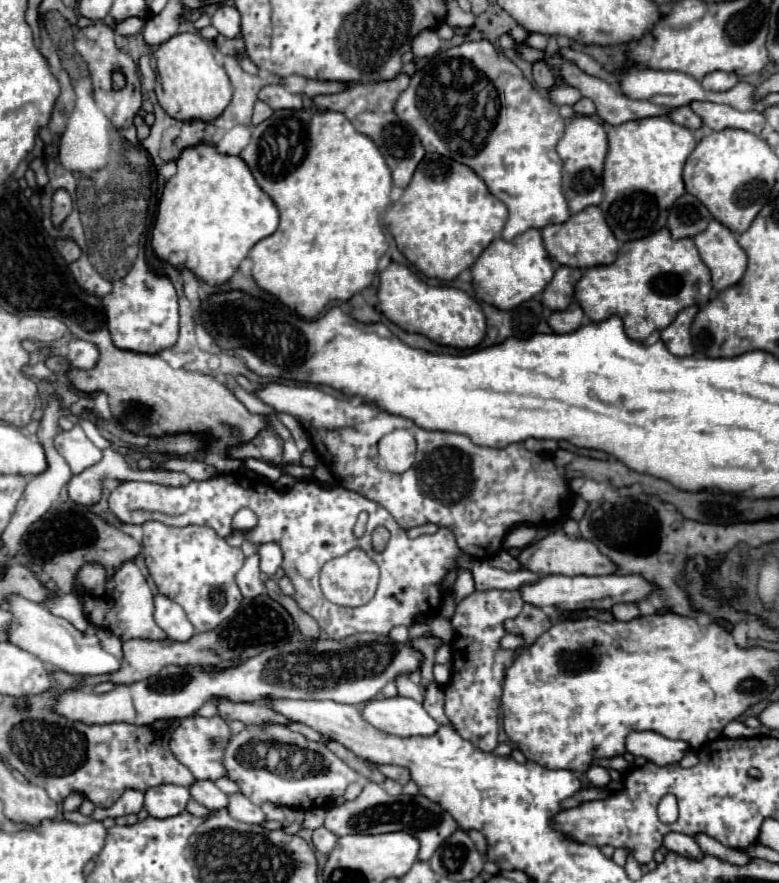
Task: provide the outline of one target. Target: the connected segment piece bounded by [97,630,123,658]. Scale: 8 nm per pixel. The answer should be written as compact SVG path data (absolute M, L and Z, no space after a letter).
M99 630L97 632L97 638L99 638L99 644L103 646L103 650L107 650L109 654L113 654L115 658L121 658L123 656L123 652L121 652L121 640L117 636L111 636L111 634Z

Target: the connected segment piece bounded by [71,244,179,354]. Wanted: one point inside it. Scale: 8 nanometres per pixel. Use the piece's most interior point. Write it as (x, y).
(142, 313)

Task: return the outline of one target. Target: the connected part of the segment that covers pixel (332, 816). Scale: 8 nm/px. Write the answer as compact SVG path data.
M367 782L361 794L353 802L345 802L341 806L333 806L327 810L325 828L331 830L335 836L345 834L387 834L387 832L409 832L421 844L419 860L429 860L433 852L441 846L445 838L449 838L457 830L457 822L447 814L439 804L431 802L423 794L415 796L389 796L381 784Z

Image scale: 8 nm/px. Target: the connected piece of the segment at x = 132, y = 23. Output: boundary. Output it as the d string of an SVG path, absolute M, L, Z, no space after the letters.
M107 16L107 18L103 20L103 24L109 26L117 36L135 36L135 34L139 34L139 32L143 30L143 26L147 24L145 20L147 20L147 18L131 16L131 18L123 20L123 22L115 22L111 16Z

